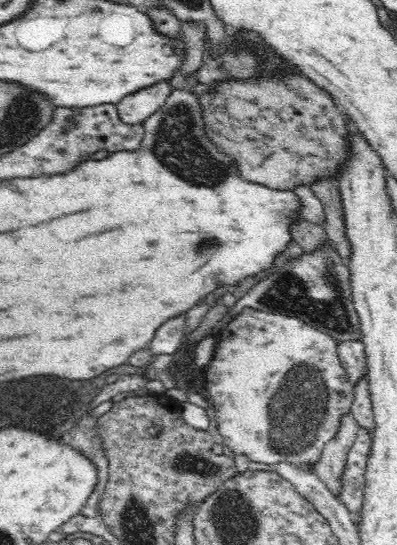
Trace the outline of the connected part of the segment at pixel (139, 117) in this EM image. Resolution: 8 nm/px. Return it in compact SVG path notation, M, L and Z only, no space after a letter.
M169 81L161 82L156 86L139 90L138 94L130 95L123 104L114 104L121 110L121 118L127 124L143 124L149 120L157 110L167 104L168 99L174 94L175 88Z

